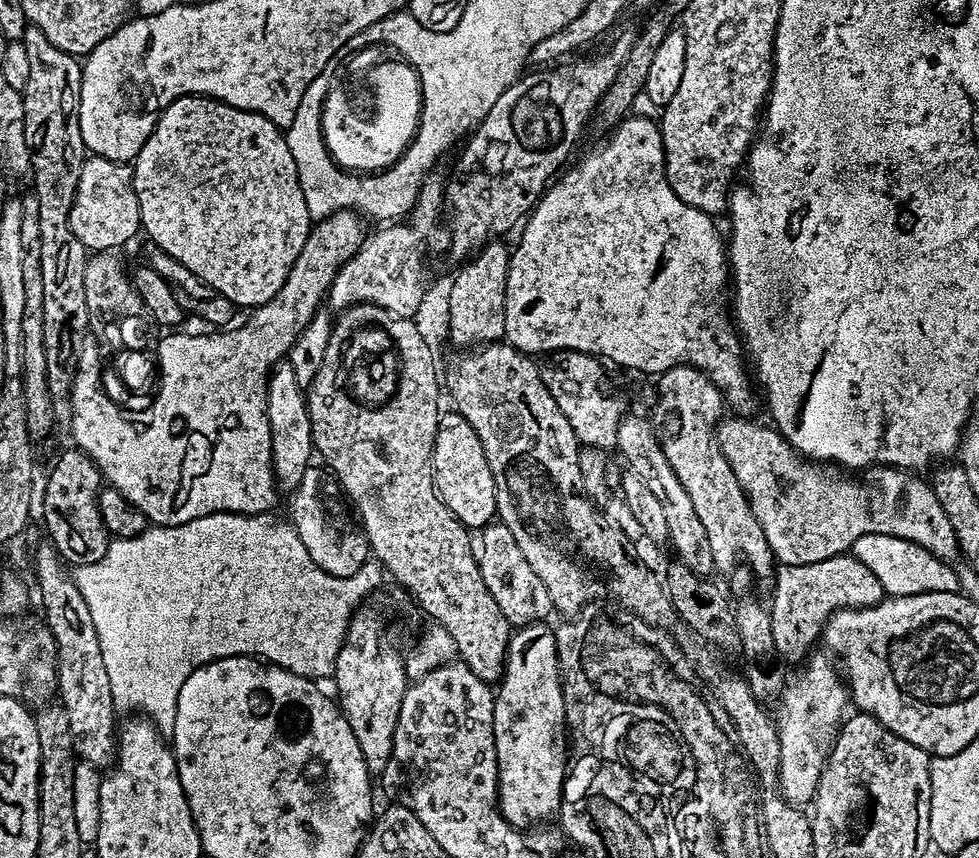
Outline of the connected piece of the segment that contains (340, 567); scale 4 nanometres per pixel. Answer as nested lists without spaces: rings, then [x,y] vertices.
[[[310,466],[302,482],[295,485],[291,492],[292,501],[288,504],[287,515],[310,558],[314,558],[314,562],[331,576],[346,578],[358,574],[360,567],[370,560],[368,537],[357,527],[353,517],[348,517],[350,512],[337,481],[327,471],[319,472],[316,466]]]

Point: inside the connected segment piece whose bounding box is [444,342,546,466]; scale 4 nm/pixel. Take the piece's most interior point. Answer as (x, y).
(489, 385)

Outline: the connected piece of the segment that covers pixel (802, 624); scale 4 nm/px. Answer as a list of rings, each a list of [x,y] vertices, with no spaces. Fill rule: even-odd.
[[[841,554],[822,562],[810,562],[806,566],[780,564],[775,569],[772,584],[772,633],[777,657],[781,661],[799,665],[813,651],[823,624],[841,608],[863,606],[872,608],[885,599],[882,582],[862,566],[858,557]],[[801,659],[801,660],[800,660]],[[800,660],[800,661],[799,661]]]

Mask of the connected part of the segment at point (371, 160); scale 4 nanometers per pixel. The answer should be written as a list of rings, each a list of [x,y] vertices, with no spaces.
[[[423,101],[417,106],[378,106],[372,124],[330,122],[326,125],[328,151],[344,170],[352,172],[381,172],[387,170],[401,155],[416,133]]]

